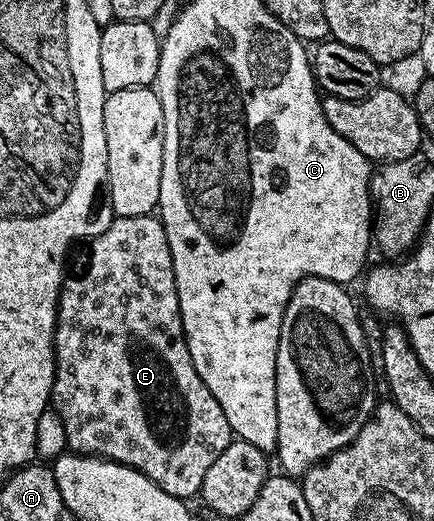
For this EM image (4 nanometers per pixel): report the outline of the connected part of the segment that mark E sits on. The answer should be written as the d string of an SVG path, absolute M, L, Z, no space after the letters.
M154 214L112 218L109 229L90 240L89 247L91 252L87 255L87 272L63 280L55 327L55 380L51 390L51 403L65 425L67 446L77 455L97 455L100 459L111 459L114 463L123 463L126 467L137 469L145 477L149 477L149 481L165 489L165 493L184 501L190 500L190 495L198 496L202 492L209 465L213 465L213 461L217 461L217 457L221 457L223 450L231 444L233 432L229 421L225 421L225 413L221 413L221 405L217 405L217 397L209 393L205 381L201 381L193 365L193 357L189 357L187 339L183 336L181 309L177 301L173 257L163 220Z

